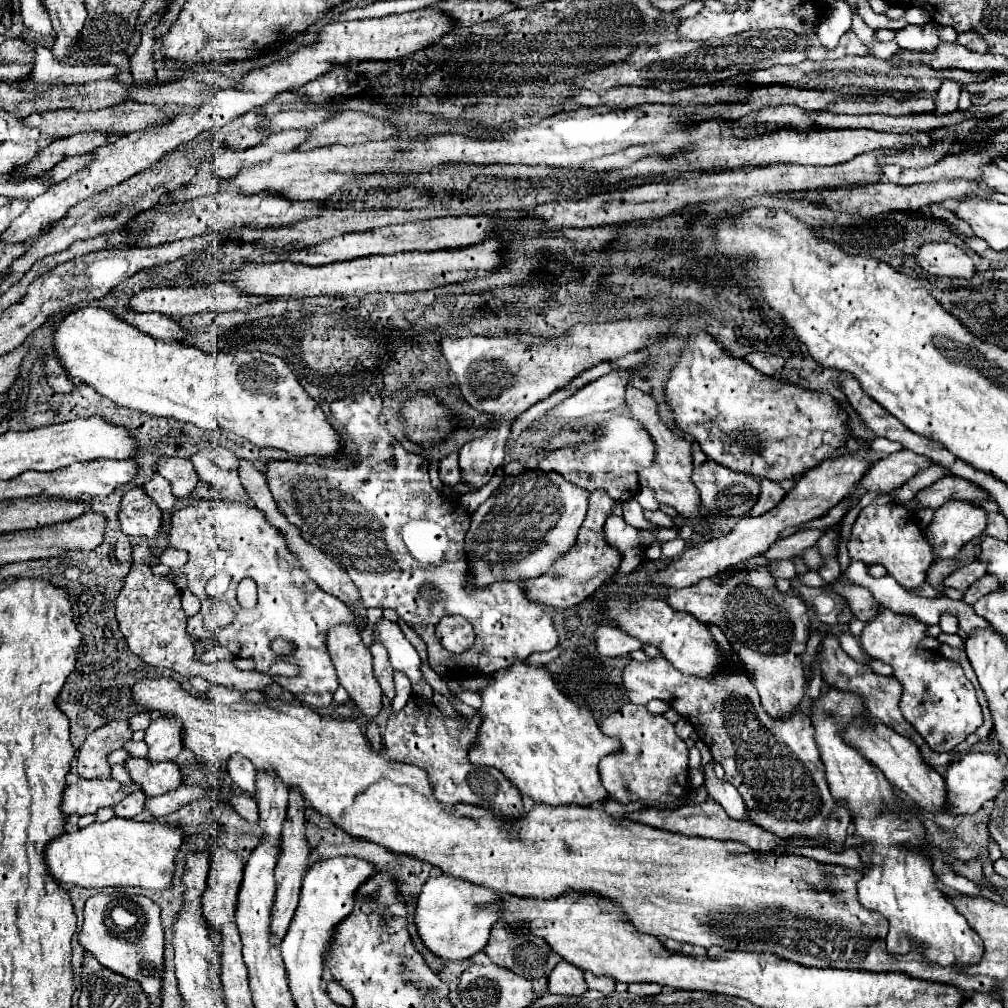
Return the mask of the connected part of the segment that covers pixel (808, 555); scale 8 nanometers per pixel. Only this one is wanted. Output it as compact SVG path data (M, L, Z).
M818 546L806 548L806 550L800 554L800 560L808 566L808 570L814 570L814 572L818 572L818 570L822 568L822 564L824 564L824 558L822 558L822 554L818 552Z

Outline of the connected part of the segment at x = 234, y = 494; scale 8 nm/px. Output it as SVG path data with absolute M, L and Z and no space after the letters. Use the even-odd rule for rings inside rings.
M208 448L192 456L192 464L202 480L230 500L246 500L238 476L238 456L226 448Z

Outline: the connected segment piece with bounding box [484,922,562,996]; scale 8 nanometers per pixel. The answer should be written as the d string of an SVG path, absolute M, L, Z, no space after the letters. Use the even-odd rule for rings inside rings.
M496 922L494 930L490 932L490 942L484 948L484 952L492 960L492 964L508 968L514 974L532 982L532 990L536 996L544 996L548 992L548 976L554 970L554 966L562 960L562 958L558 958L558 954L550 954L550 946L546 946L546 942L542 942L538 938L520 936L520 934L510 938L510 934L506 934L506 926L502 926L502 922Z

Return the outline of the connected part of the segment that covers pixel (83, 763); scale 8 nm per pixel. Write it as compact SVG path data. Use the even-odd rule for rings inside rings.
M112 720L102 728L88 734L78 754L78 776L80 778L108 778L110 764L108 754L122 748L132 738L128 720Z

